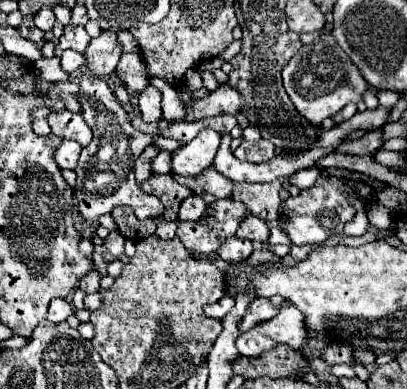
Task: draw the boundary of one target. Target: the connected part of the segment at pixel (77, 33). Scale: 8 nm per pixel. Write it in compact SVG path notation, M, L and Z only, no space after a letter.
M68 24L66 28L64 28L64 34L60 36L60 42L56 44L56 50L54 50L54 54L60 58L62 56L62 52L64 50L74 50L74 52L86 52L86 48L88 48L88 44L90 44L90 36L88 36L88 32L82 28L82 26L72 26L72 24Z

